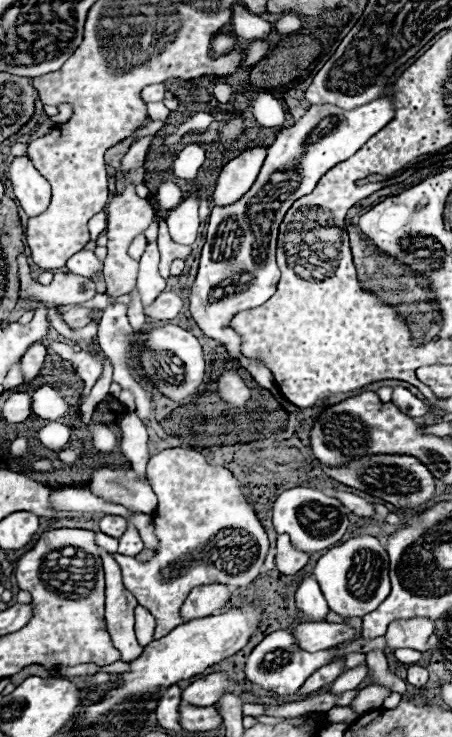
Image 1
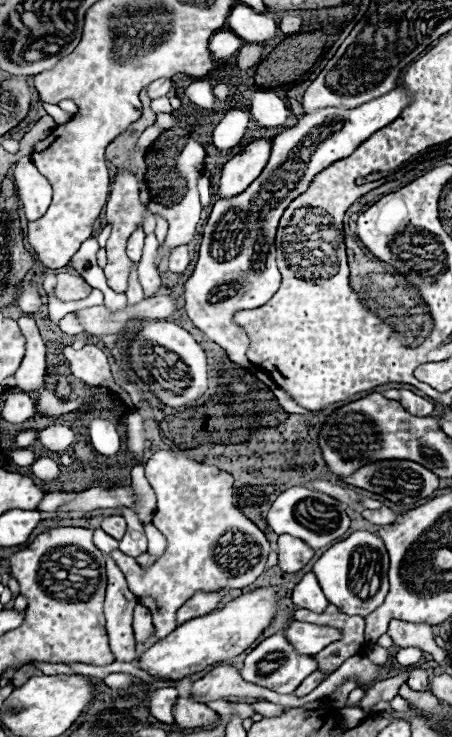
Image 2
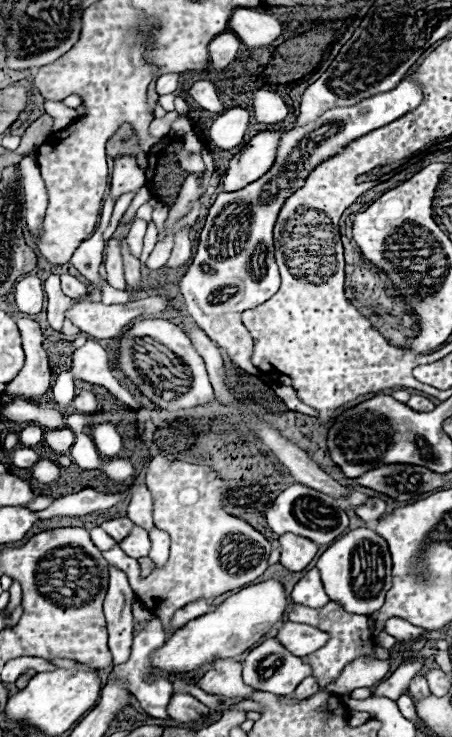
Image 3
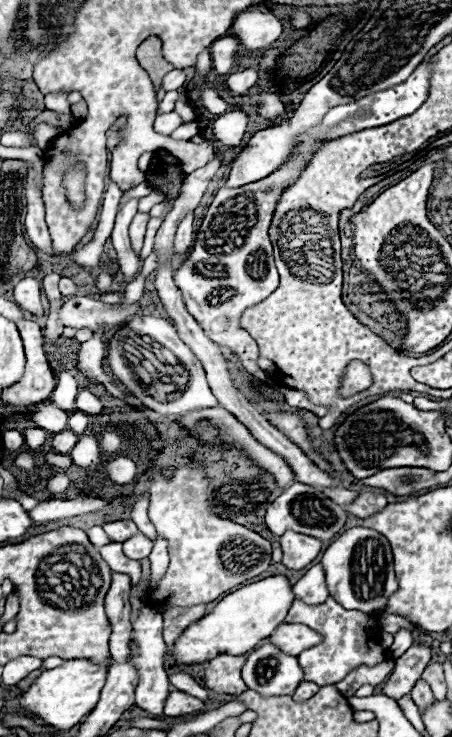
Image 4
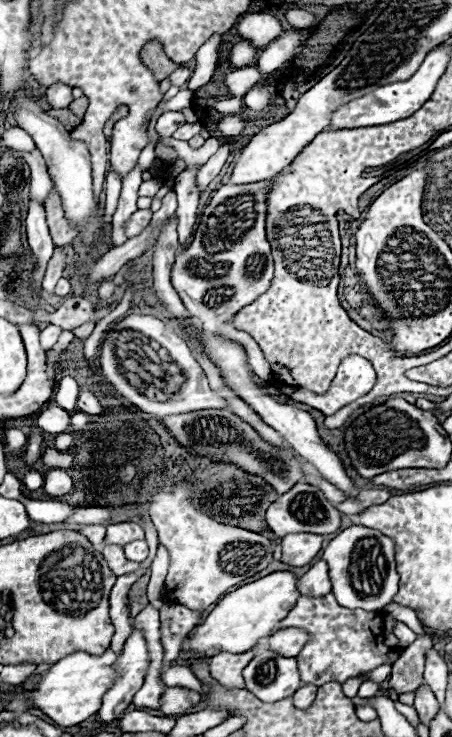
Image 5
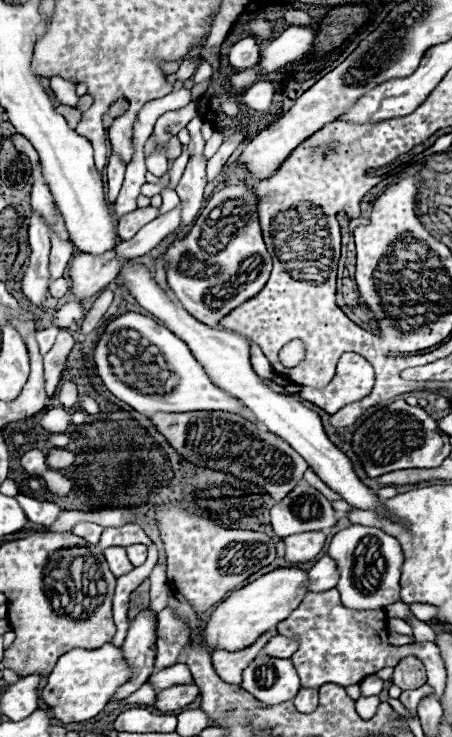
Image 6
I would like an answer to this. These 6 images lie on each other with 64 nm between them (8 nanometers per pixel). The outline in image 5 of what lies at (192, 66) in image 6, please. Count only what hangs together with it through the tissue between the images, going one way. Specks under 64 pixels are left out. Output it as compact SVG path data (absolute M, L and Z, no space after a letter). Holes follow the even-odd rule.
M180 66L178 70L174 70L174 72L168 76L170 86L184 86L184 84L188 82L188 78L190 78L190 70L188 70L186 66Z

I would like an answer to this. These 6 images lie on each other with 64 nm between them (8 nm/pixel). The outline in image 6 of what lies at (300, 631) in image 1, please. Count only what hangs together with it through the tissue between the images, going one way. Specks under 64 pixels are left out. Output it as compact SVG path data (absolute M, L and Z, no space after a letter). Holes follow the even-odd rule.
M276 634L268 640L268 644L264 646L262 652L268 654L268 656L276 656L276 658L290 658L296 650L298 650L298 640L296 638Z

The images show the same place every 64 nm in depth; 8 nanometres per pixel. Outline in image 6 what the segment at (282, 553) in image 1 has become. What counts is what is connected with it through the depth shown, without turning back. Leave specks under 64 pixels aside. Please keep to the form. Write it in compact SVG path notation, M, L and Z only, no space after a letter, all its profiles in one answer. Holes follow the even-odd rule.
M302 532L284 538L286 544L286 560L288 562L310 562L324 548L326 534L324 532Z

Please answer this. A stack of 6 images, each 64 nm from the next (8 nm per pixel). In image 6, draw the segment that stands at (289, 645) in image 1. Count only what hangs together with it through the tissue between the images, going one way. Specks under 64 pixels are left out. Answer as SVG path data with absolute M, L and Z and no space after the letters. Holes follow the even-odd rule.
M260 654L244 668L242 676L244 690L268 706L292 700L300 690L300 678L290 658Z

